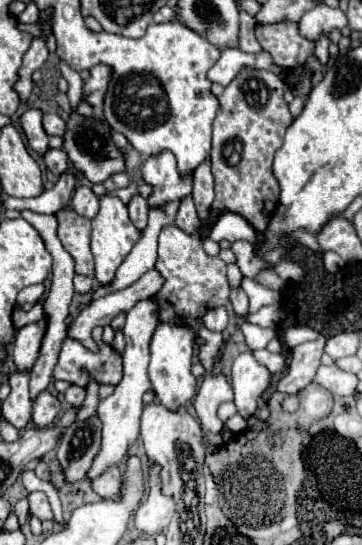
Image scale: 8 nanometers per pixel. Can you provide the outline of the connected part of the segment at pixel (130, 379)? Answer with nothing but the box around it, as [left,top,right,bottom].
[87,299,159,479]

